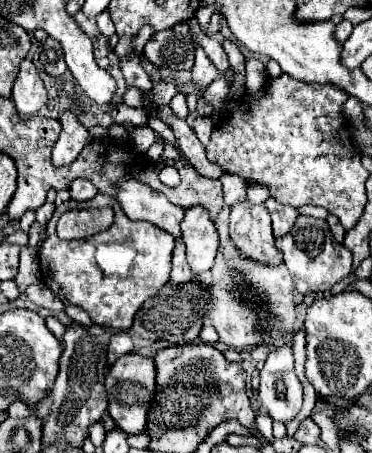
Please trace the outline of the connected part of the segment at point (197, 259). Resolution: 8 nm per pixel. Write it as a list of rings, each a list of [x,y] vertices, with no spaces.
[[[201,205],[185,209],[185,217],[181,221],[183,243],[187,247],[187,263],[195,275],[209,271],[213,267],[213,259],[219,247],[219,235],[215,225],[211,223],[207,211]]]

